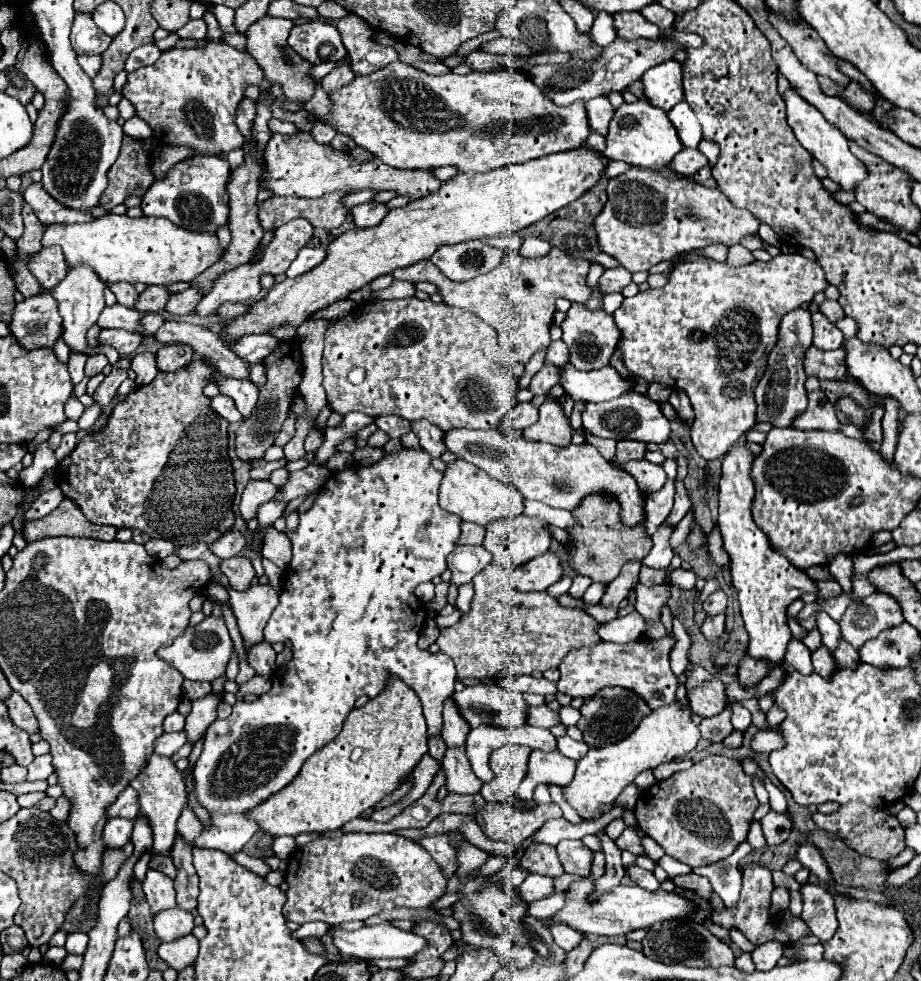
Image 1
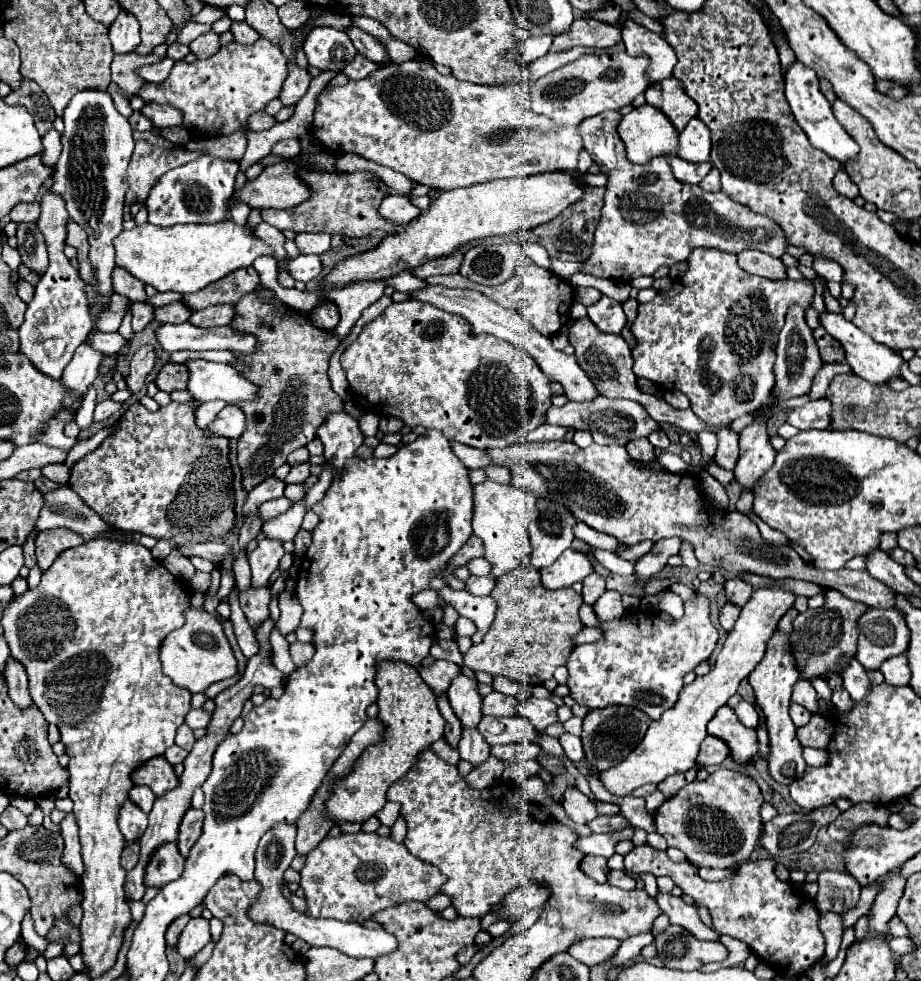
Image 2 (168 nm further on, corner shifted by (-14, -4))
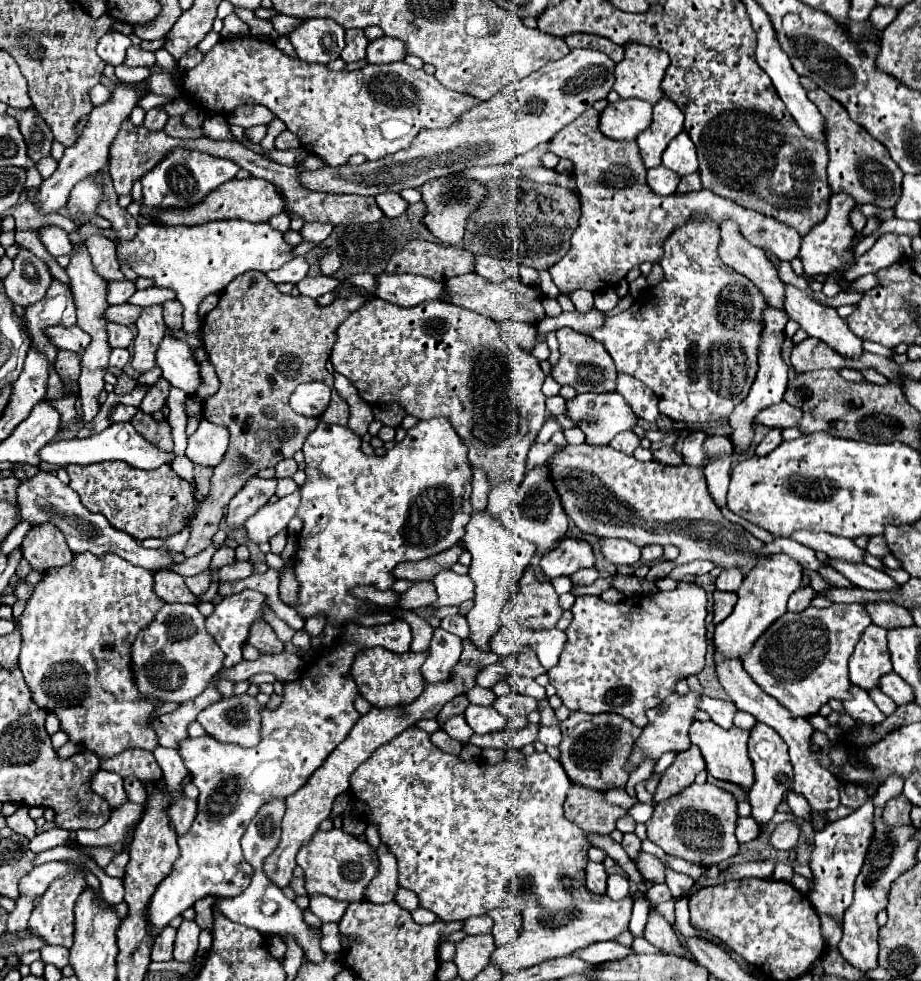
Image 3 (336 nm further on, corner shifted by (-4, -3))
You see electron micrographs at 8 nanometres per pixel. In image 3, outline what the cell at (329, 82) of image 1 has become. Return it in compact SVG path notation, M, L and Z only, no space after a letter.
M347 30L345 32L345 44L347 46L341 52L341 58L345 62L357 62L357 60L365 58L365 50L367 50L369 40L365 38L363 30Z

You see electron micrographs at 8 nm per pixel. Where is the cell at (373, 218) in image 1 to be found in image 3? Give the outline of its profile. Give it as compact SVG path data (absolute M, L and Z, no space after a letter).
M379 194L375 196L375 202L383 210L383 214L389 218L399 216L407 208L407 202L399 194Z

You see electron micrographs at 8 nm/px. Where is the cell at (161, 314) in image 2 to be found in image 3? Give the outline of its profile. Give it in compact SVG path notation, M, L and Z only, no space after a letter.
M119 304L119 306L109 306L109 308L105 310L105 320L129 326L129 324L133 324L133 322L137 320L139 314L141 314L141 308L139 308L139 306Z

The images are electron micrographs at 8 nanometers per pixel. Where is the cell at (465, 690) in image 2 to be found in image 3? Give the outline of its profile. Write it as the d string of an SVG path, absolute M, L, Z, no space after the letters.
M435 628L433 640L429 646L429 656L423 664L425 682L441 682L453 674L453 666L459 662L463 652L463 640L445 632L443 628Z

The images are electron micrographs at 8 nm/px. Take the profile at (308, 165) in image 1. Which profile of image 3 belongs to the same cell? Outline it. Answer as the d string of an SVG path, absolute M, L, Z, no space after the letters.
M245 178L245 180L229 180L217 188L217 192L211 192L201 204L195 204L193 208L185 208L185 212L177 210L165 210L161 216L157 216L157 224L161 226L197 226L203 222L213 220L247 220L247 222L267 222L271 216L277 216L283 212L283 200L277 194L275 186L261 178Z

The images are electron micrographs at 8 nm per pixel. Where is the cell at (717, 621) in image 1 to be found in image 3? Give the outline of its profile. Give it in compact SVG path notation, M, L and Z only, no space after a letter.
M715 590L713 600L715 600L713 624L721 624L733 612L733 606L737 602L737 594L735 592L719 592L719 590Z

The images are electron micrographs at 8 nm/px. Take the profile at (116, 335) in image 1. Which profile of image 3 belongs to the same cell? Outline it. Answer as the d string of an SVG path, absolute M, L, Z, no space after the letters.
M73 326L73 328L49 328L49 340L53 340L53 344L57 344L57 348L71 350L77 354L85 352L85 348L89 346L89 334L77 326Z

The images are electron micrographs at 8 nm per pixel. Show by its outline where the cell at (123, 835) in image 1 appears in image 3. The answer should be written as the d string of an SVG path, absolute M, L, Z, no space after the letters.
M97 770L97 776L93 776L91 780L91 788L95 794L103 796L111 808L117 808L127 802L127 794L123 790L123 778L113 772Z

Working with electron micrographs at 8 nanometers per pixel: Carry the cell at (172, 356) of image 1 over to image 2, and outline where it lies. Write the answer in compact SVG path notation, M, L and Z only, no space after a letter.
M165 363L155 383L161 391L167 391L167 393L175 389L187 389L187 365L185 363Z

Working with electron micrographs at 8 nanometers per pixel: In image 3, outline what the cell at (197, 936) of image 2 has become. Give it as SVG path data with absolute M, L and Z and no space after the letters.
M183 920L181 926L177 928L177 938L175 938L175 954L173 958L177 962L189 962L197 956L197 946L199 946L199 926L195 920Z

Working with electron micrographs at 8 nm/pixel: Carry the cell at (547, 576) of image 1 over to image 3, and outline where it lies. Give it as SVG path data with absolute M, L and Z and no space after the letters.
M563 538L557 548L541 558L541 568L549 580L557 576L571 576L581 568L591 568L595 554L589 542L581 538Z

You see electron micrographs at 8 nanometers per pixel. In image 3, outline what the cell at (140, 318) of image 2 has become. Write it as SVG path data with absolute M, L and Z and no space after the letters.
M109 324L109 348L129 348L133 334L123 324Z

